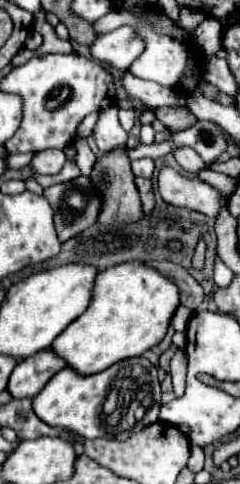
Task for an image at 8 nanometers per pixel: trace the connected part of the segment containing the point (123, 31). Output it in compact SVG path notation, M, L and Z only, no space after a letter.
M121 26L113 32L101 34L97 42L91 44L91 56L111 68L127 70L137 54L143 54L145 42L137 30L131 26Z

